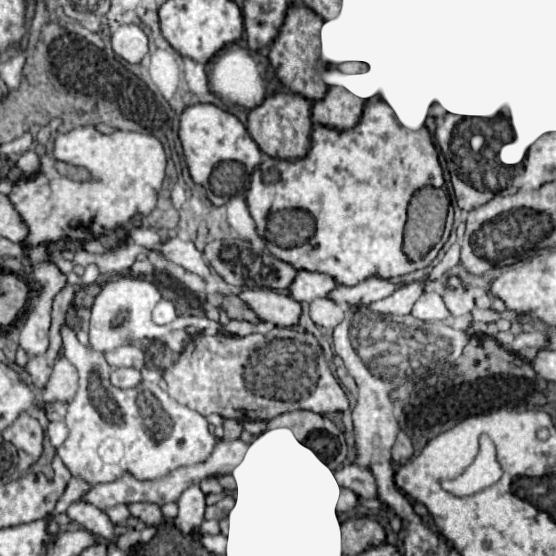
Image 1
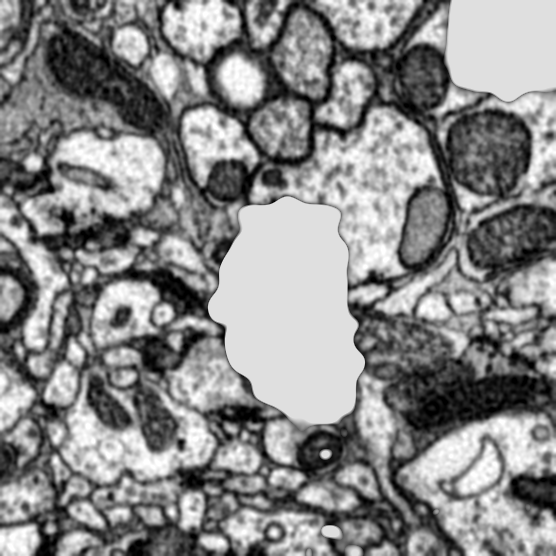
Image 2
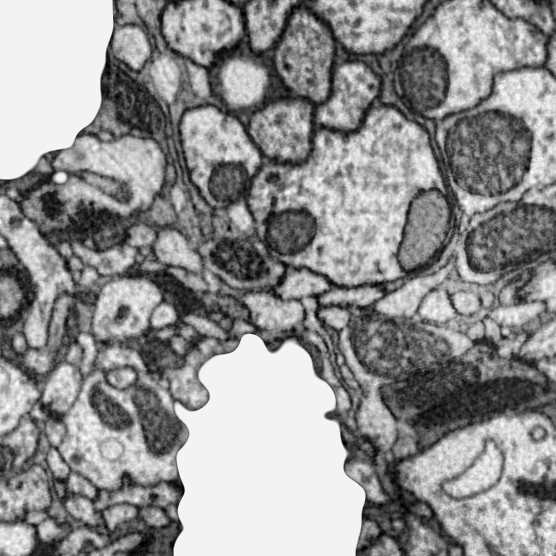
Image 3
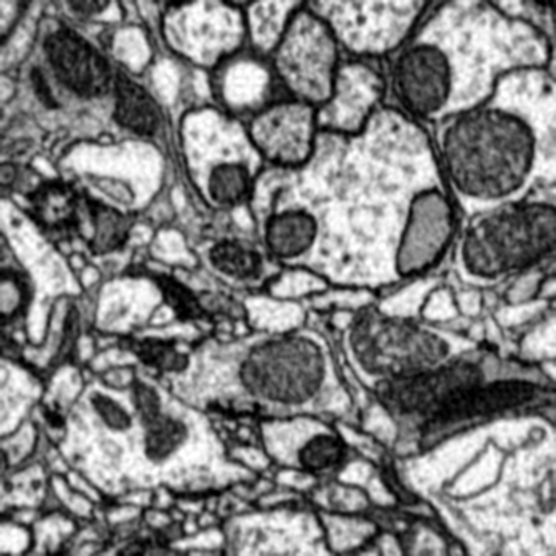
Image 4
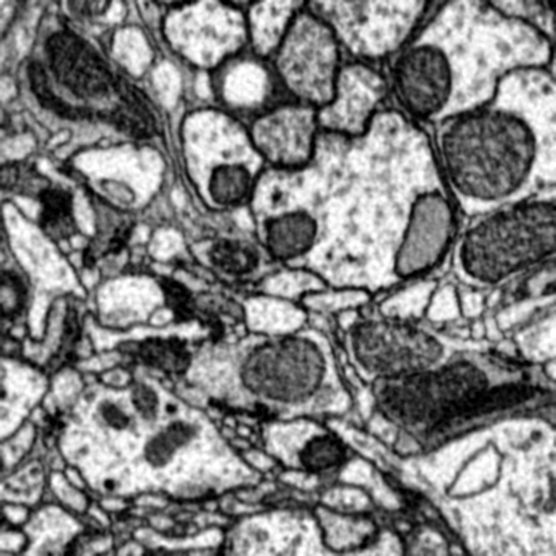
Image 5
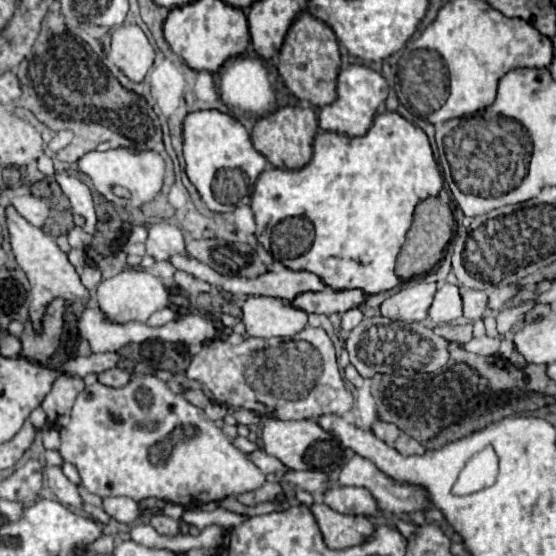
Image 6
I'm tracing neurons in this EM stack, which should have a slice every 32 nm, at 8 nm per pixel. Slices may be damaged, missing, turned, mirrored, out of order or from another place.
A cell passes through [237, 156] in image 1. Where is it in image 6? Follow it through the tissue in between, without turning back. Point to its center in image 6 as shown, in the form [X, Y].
[213, 141]

